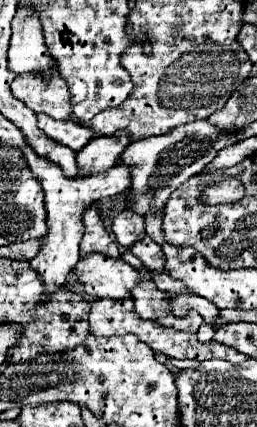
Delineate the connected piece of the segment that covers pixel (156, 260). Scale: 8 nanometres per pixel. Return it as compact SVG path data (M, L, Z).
M145 237L135 247L131 247L131 253L135 257L139 257L149 271L155 271L155 273L165 271L165 255L163 255L161 247L151 241L151 237Z

